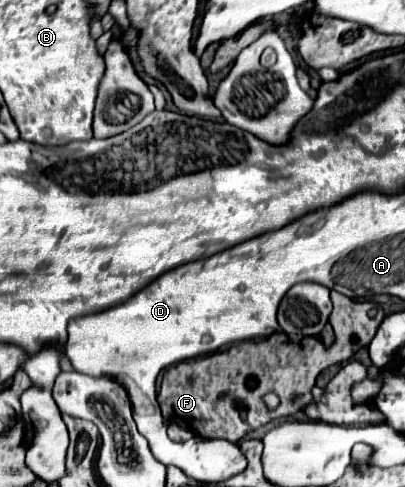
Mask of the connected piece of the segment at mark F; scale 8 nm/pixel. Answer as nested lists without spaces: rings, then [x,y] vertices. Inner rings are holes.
[[[331,292],[331,302],[333,312],[329,322],[335,330],[335,344],[331,348],[325,348],[315,338],[301,338],[295,342],[295,338],[277,332],[265,340],[239,342],[227,350],[167,368],[157,392],[157,402],[161,404],[165,420],[191,428],[203,438],[225,438],[239,442],[253,428],[259,428],[281,416],[297,414],[301,410],[299,398],[309,394],[311,402],[311,388],[317,374],[333,364],[349,360],[359,346],[369,344],[385,318],[383,310],[375,304],[353,302],[339,292]],[[219,392],[227,392],[227,396],[219,398]],[[267,392],[275,392],[281,398],[281,404],[275,410],[267,408],[263,402]]]

